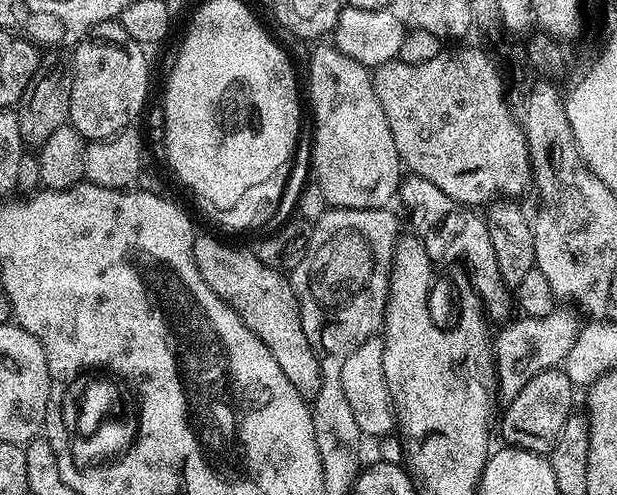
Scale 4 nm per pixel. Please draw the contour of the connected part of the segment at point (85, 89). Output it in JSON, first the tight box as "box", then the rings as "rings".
{"box":[69,20,148,140],"rings":[[[112,20],[109,22],[102,22],[93,27],[83,39],[76,42],[73,47],[73,57],[69,62],[69,69],[71,71],[71,91],[69,92],[69,122],[70,125],[74,126],[75,131],[83,137],[85,140],[102,140],[104,138],[111,138],[113,135],[119,133],[121,130],[128,129],[132,125],[131,122],[135,117],[144,113],[145,107],[148,105],[147,102],[147,58],[145,55],[144,47],[140,46],[137,40],[133,40],[125,28],[118,20]]]}

